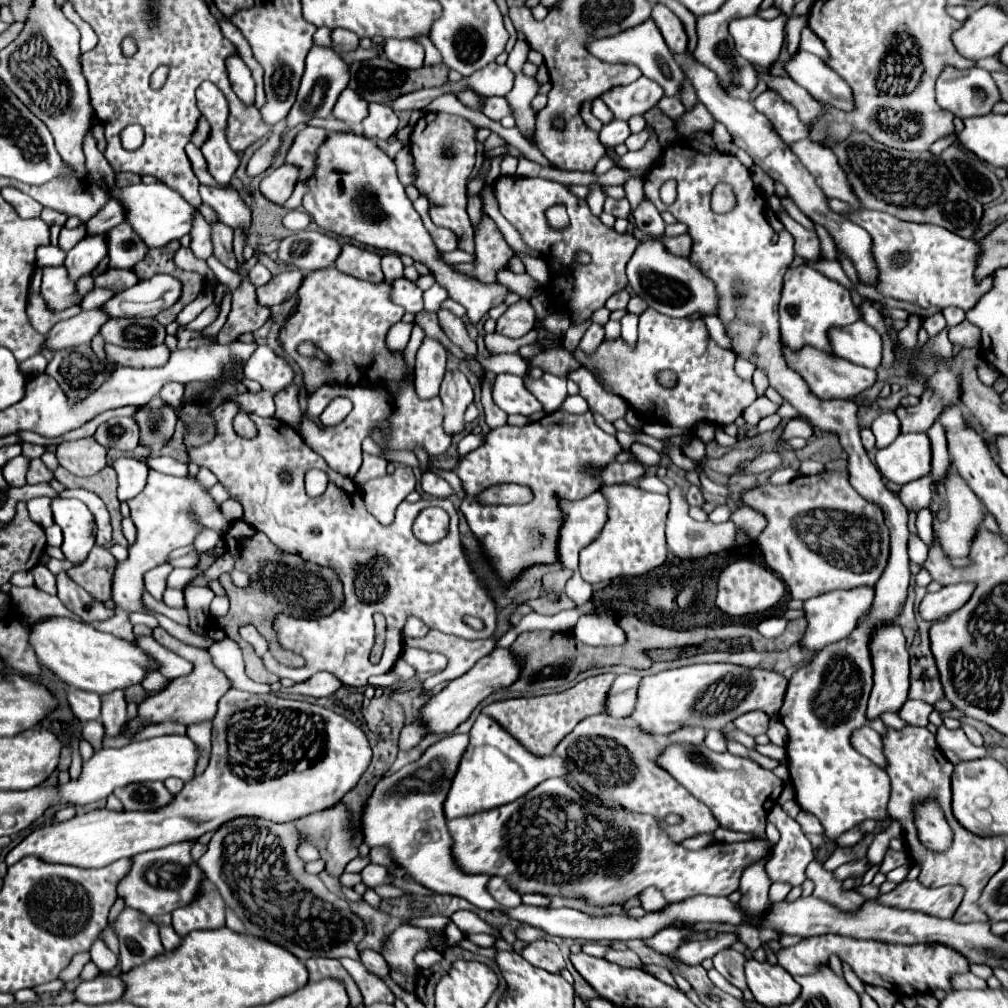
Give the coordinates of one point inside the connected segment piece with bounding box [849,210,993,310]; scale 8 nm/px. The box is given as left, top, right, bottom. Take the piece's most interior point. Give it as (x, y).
(923, 264)

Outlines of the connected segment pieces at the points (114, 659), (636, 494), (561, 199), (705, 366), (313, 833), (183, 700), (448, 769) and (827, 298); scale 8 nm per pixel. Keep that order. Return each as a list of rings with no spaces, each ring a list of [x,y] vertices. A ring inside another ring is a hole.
[[[51,616],[39,620],[29,628],[27,642],[45,670],[57,674],[57,678],[65,684],[87,692],[95,692],[95,688],[103,688],[103,694],[113,692],[115,688],[123,690],[131,684],[139,684],[147,668],[157,668],[155,662],[139,650],[139,646],[127,644],[125,640],[71,618]]]
[[[633,484],[603,486],[601,494],[607,500],[607,522],[605,522],[603,532],[599,534],[599,538],[593,540],[579,554],[579,574],[581,574],[581,578],[589,584],[595,584],[595,582],[613,580],[617,576],[641,576],[641,574],[647,574],[649,570],[661,566],[667,558],[665,518],[667,518],[667,512],[669,512],[669,496],[647,492],[647,490],[643,490],[639,486],[633,486]]]
[[[499,176],[493,184],[493,196],[499,204],[499,212],[517,228],[523,242],[541,254],[541,258],[551,266],[559,262],[557,272],[551,272],[551,282],[547,294],[551,294],[557,310],[569,310],[573,326],[585,324],[591,314],[605,304],[605,300],[627,286],[625,264],[635,248],[635,238],[631,234],[617,234],[607,228],[597,216],[591,214],[589,206],[579,202],[563,184],[545,178],[517,178]],[[553,204],[565,204],[571,224],[565,230],[551,230],[545,222],[545,208]],[[587,252],[591,264],[579,264],[577,254]]]
[[[647,308],[639,316],[639,340],[635,348],[623,338],[615,338],[603,340],[591,354],[577,346],[573,358],[593,372],[603,390],[621,396],[645,424],[659,422],[671,428],[691,430],[699,420],[705,420],[715,426],[727,426],[757,398],[753,384],[741,380],[733,370],[737,356],[709,338],[701,318],[669,318]],[[663,370],[677,374],[673,388],[659,384],[657,376]]]
[[[335,804],[327,810],[301,816],[291,822],[271,822],[263,818],[249,818],[239,816],[229,820],[227,824],[219,826],[209,842],[209,850],[197,860],[199,868],[203,870],[205,878],[219,890],[225,906],[237,914],[237,918],[245,924],[247,934],[265,938],[285,950],[289,950],[299,960],[307,958],[359,958],[357,942],[365,936],[365,926],[349,908],[349,904],[329,892],[323,882],[307,874],[303,870],[303,860],[297,856],[299,844],[305,840],[317,848],[351,848],[351,860],[357,856],[359,842],[355,838],[355,814],[347,812],[343,804]]]
[[[153,628],[153,638],[169,648],[171,652],[183,656],[185,660],[193,660],[193,672],[189,676],[183,676],[183,678],[175,678],[169,682],[167,688],[163,688],[161,692],[149,696],[145,702],[139,704],[137,708],[137,716],[131,718],[127,724],[125,724],[125,730],[123,730],[123,736],[135,736],[141,728],[149,726],[149,724],[161,724],[161,722],[179,722],[179,724],[185,724],[185,726],[191,726],[191,724],[201,724],[201,722],[211,722],[215,718],[215,710],[217,710],[217,702],[219,698],[229,690],[229,680],[225,678],[225,674],[221,670],[217,670],[211,662],[211,656],[207,650],[203,648],[195,648],[195,646],[189,646],[189,644],[183,644],[179,640],[175,640],[173,636],[169,636],[163,628]]]
[[[467,734],[447,736],[429,746],[417,762],[403,766],[395,774],[383,776],[363,806],[357,820],[357,830],[361,834],[361,842],[369,848],[387,848],[395,864],[403,868],[405,876],[417,884],[439,894],[461,896],[483,910],[503,910],[485,888],[489,876],[463,874],[451,860],[451,836],[445,826],[443,800],[447,798],[451,776],[455,774],[459,756],[467,744]]]
[[[797,266],[785,272],[783,292],[779,302],[779,324],[781,324],[781,340],[791,352],[799,352],[803,346],[813,346],[821,352],[835,354],[829,342],[831,328],[843,328],[861,320],[859,308],[851,300],[851,292],[839,282],[823,276],[811,266]]]

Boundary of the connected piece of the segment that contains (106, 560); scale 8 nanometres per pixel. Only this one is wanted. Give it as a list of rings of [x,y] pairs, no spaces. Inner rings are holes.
[[[95,546],[87,560],[81,566],[67,570],[67,576],[83,586],[95,600],[109,600],[111,598],[111,572],[115,570],[117,560],[107,554],[105,548]]]

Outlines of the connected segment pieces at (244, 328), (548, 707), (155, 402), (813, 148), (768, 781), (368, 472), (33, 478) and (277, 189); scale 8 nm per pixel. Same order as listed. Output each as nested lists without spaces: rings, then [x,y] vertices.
[[[243,274],[243,284],[239,290],[233,292],[233,306],[227,316],[225,326],[217,334],[217,342],[233,342],[243,332],[253,332],[269,318],[269,308],[259,304],[255,298],[255,288],[249,282],[247,274]]]
[[[599,674],[591,676],[577,686],[559,692],[559,694],[547,694],[547,696],[535,696],[535,698],[511,698],[501,700],[495,704],[485,706],[481,712],[487,714],[493,720],[499,720],[499,726],[503,726],[505,732],[515,736],[515,740],[527,748],[535,756],[551,756],[555,746],[575,728],[577,722],[581,722],[587,716],[601,714],[605,696],[609,692],[611,680],[615,680],[615,674]]]
[[[153,398],[141,410],[135,414],[135,420],[141,428],[141,440],[153,448],[153,452],[159,452],[163,444],[173,436],[175,428],[175,412],[171,406],[167,406],[161,398]]]
[[[809,138],[793,142],[789,144],[789,148],[791,152],[795,152],[801,164],[815,176],[815,182],[819,184],[827,198],[839,198],[849,202],[853,208],[859,208],[855,196],[851,196],[851,186],[847,184],[845,172],[839,168],[835,154],[829,148],[819,146]]]
[[[673,744],[659,756],[659,764],[667,768],[675,780],[685,782],[685,788],[695,798],[707,804],[721,828],[751,834],[755,840],[767,840],[767,812],[775,806],[779,794],[783,792],[781,778],[777,778],[771,770],[761,768],[751,758],[733,756],[729,752],[715,754],[705,748],[705,744]]]
[[[363,454],[363,464],[361,464],[361,468],[359,468],[359,472],[357,472],[357,476],[353,480],[355,480],[357,486],[363,486],[371,478],[385,476],[387,474],[385,468],[387,468],[387,460],[385,458]]]
[[[35,458],[31,460],[29,464],[29,470],[27,470],[27,484],[37,484],[37,482],[49,482],[53,478],[53,474],[45,468],[45,464]]]
[[[283,164],[283,166],[271,170],[261,180],[261,192],[267,200],[271,200],[275,204],[285,204],[285,200],[293,192],[297,180],[299,180],[299,166]]]

